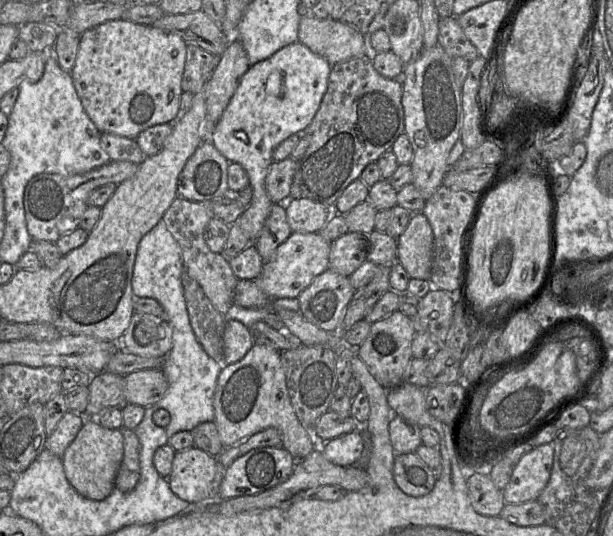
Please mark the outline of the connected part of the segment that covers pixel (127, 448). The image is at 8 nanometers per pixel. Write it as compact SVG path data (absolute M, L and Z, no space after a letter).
M122 428L124 454L115 477L114 488L123 493L132 491L140 480L140 441L134 430Z

